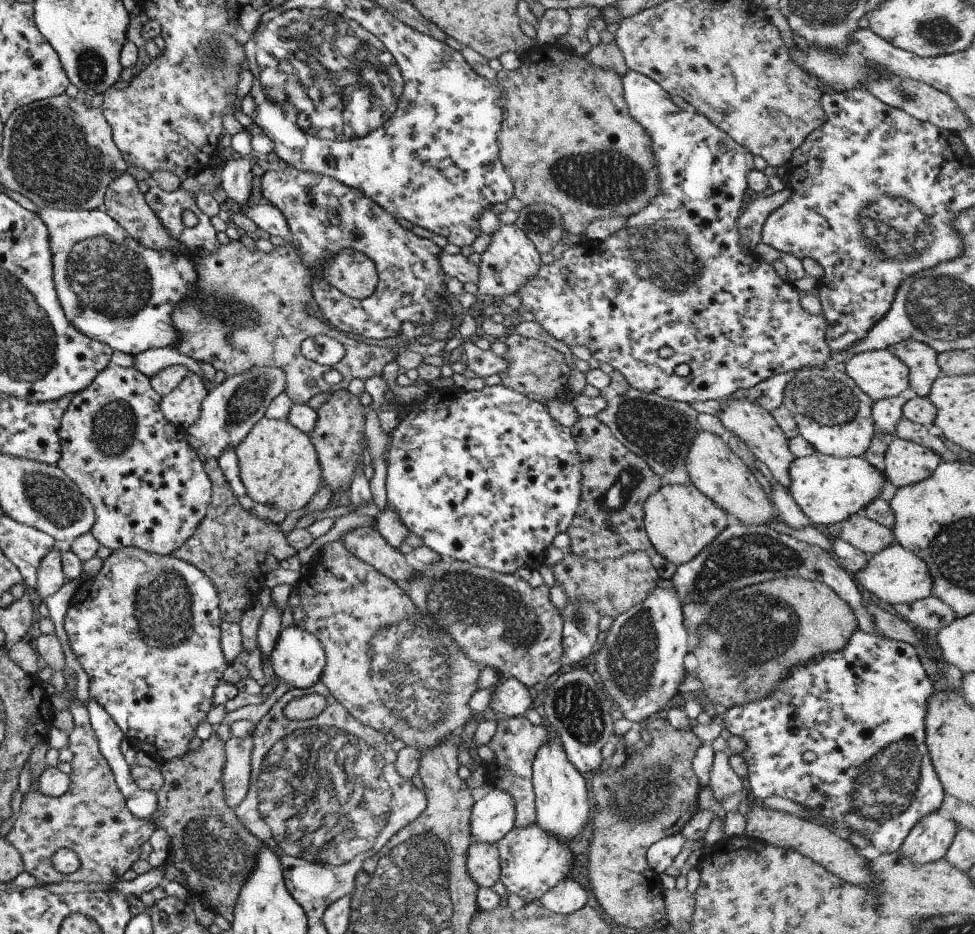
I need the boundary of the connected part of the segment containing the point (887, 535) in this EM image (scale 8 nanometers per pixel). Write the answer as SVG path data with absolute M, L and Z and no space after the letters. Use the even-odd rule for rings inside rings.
M863 514L850 516L848 520L841 522L842 530L839 537L844 542L859 548L864 554L874 556L892 545L895 536L893 529L882 526L874 520L866 518Z

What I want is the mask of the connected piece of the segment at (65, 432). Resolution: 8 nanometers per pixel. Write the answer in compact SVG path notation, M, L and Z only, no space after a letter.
M110 364L108 368L105 368L92 380L92 384L89 384L88 388L73 395L66 412L63 414L59 428L61 456L56 465L70 480L73 480L78 485L80 492L90 500L96 515L96 520L94 520L94 525L90 532L102 546L106 546L110 550L134 547L152 554L159 554L160 556L172 555L177 548L180 548L196 532L196 528L206 516L210 506L212 482L210 482L208 474L206 474L204 461L192 450L192 446L187 440L186 432L166 420L166 416L164 416L160 408L161 400L162 396L152 388L149 378L146 378L142 372L138 372L134 367L124 368Z

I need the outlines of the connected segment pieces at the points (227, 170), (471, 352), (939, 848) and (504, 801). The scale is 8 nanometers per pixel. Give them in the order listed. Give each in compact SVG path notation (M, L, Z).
M246 156L240 160L224 160L224 162L220 178L230 205L236 209L248 207L252 195L252 162Z
M473 340L466 341L463 344L464 362L467 368L472 370L478 377L488 377L494 374L502 374L508 364L501 356L496 355L491 350L482 350L474 344Z
M943 811L924 816L908 832L900 850L914 864L928 864L942 860L948 852L959 826Z
M490 786L477 797L471 812L472 840L497 844L514 828L516 802L510 792Z

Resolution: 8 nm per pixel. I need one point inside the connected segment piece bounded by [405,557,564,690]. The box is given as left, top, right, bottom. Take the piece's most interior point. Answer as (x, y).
(512, 627)

